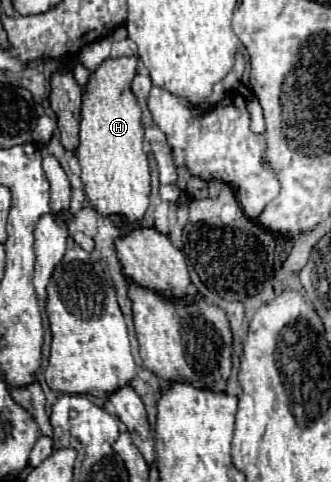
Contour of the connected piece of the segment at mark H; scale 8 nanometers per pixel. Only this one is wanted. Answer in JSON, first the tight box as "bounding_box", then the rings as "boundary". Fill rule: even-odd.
{"bounding_box":[76,56,150,222],"boundary":[[[136,56],[106,58],[90,74],[86,94],[82,96],[80,144],[76,148],[82,166],[80,178],[90,204],[102,216],[116,212],[130,222],[142,220],[150,196],[150,168],[148,156],[142,148],[142,110],[130,88],[132,78],[136,76],[136,66]]]}

